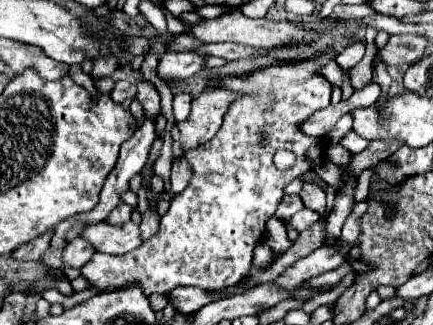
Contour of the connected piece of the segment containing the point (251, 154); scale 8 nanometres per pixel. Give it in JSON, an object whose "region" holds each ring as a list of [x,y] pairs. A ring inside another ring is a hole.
{"region":[[[329,51],[325,55],[303,61],[277,61],[247,75],[227,75],[221,79],[209,77],[211,87],[239,93],[239,97],[229,105],[219,133],[211,141],[185,153],[187,161],[191,163],[191,181],[183,193],[171,199],[169,211],[161,217],[159,231],[149,241],[127,255],[95,253],[91,261],[83,265],[81,275],[91,281],[91,287],[109,291],[137,281],[143,285],[147,295],[167,293],[179,285],[197,285],[205,291],[215,291],[237,285],[243,277],[247,277],[253,263],[253,249],[263,239],[265,225],[275,215],[279,201],[283,201],[285,185],[311,169],[311,161],[307,159],[309,149],[323,147],[323,137],[305,135],[301,131],[301,121],[307,121],[315,111],[331,103],[331,83],[321,75],[321,69],[335,57],[337,53]],[[277,149],[291,149],[297,155],[295,167],[289,171],[279,171],[273,163]]]}

